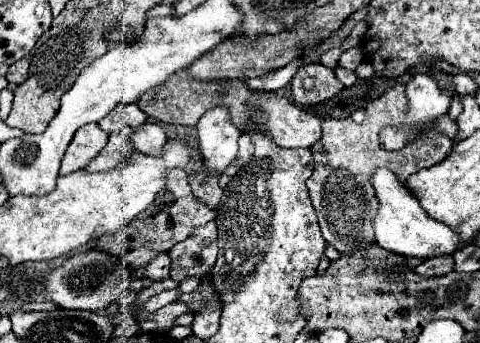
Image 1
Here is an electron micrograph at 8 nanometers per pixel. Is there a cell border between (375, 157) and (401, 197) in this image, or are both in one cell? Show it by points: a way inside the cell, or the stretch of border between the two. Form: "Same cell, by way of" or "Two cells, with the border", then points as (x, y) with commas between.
Two cells, with the border (376, 243), (373, 224), (380, 204), (371, 180), (373, 174), (379, 168), (388, 168), (395, 174), (397, 180), (403, 186), (408, 187)

